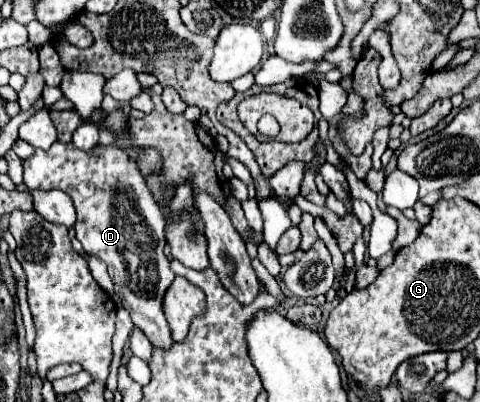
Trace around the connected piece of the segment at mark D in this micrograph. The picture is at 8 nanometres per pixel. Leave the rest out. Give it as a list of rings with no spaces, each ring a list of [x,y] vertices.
[[[54,143],[48,151],[36,149],[32,157],[24,163],[24,185],[28,189],[36,187],[54,187],[70,195],[76,207],[76,239],[82,243],[84,253],[98,257],[106,263],[108,275],[114,283],[114,293],[120,299],[120,305],[130,313],[132,323],[144,331],[152,345],[160,349],[168,349],[172,345],[170,327],[162,313],[162,297],[164,289],[174,281],[174,273],[170,269],[170,261],[164,255],[164,215],[154,201],[144,177],[140,175],[136,163],[128,157],[128,153],[116,145],[96,145],[90,151],[80,151],[72,143]]]

